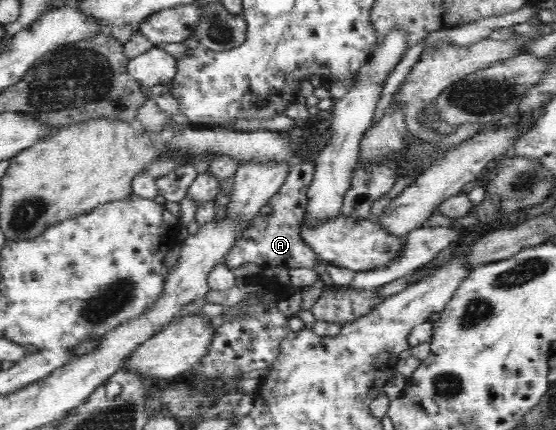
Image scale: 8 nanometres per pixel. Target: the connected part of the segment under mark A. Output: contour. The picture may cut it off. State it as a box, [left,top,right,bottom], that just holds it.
[227,162,326,269]

